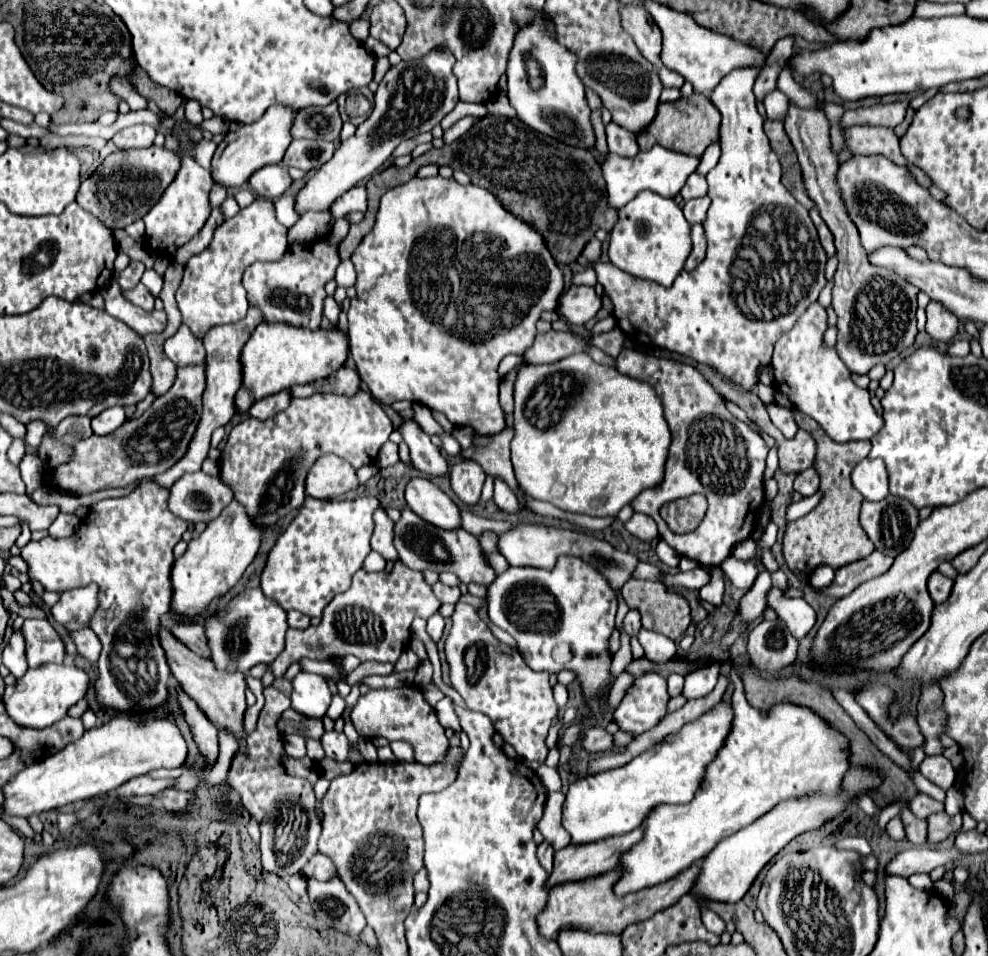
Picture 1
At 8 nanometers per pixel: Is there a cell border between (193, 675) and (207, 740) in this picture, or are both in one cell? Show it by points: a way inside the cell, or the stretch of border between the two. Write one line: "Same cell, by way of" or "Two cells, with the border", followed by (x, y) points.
Two cells, with the border (178, 686), (182, 687), (182, 690), (196, 702), (198, 708), (211, 720), (211, 723), (220, 730)

